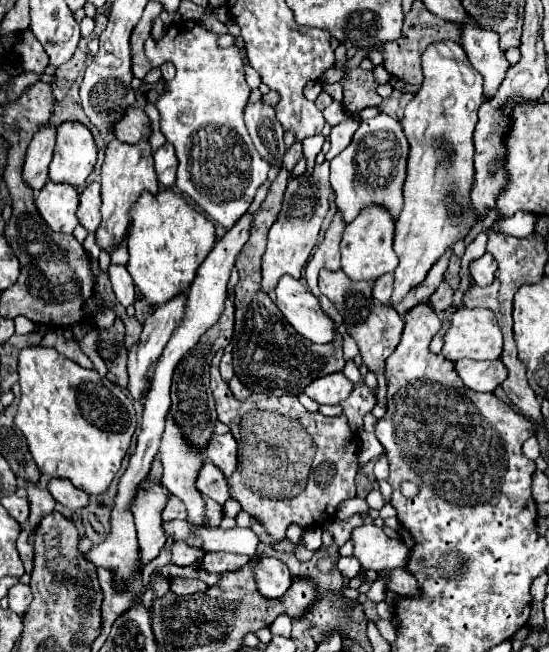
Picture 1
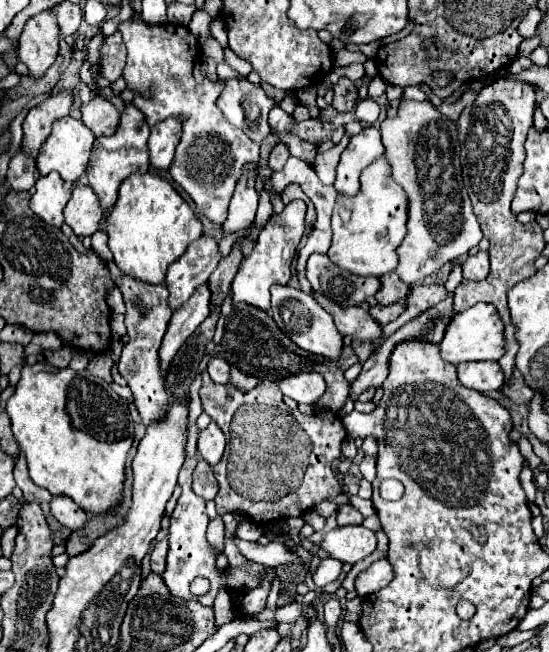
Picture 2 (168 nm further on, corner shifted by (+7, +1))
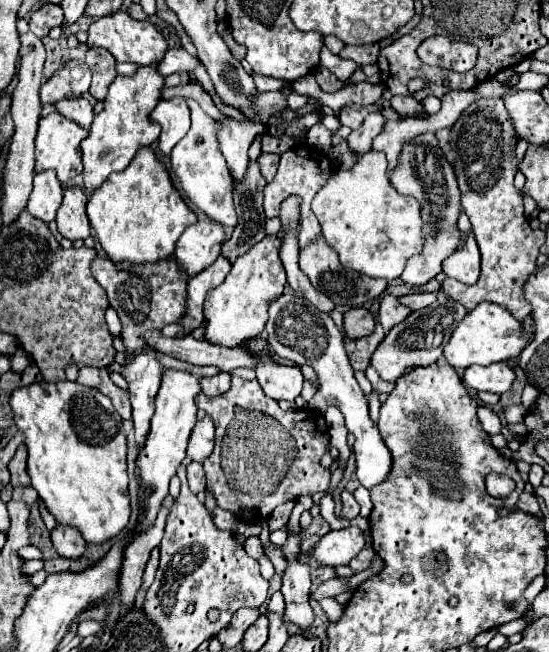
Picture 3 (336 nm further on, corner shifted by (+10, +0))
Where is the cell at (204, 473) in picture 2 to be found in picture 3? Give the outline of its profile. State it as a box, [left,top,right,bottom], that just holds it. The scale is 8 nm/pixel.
[186,463,206,493]

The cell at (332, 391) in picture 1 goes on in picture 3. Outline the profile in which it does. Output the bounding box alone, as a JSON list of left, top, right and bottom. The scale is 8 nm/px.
[256,361,302,401]

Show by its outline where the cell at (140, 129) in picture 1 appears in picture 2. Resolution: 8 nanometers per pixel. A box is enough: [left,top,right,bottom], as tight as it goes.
[81,98,119,136]

